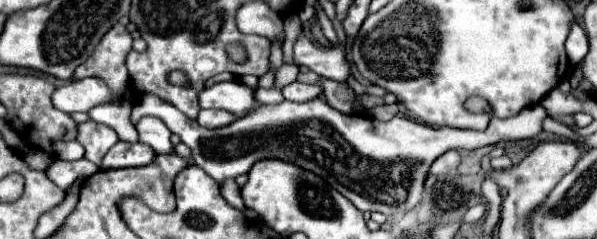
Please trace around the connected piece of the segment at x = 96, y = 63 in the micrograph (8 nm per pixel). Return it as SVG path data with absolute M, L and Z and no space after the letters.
M116 24L89 58L78 66L75 70L75 78L80 80L86 77L104 78L108 86L116 92L118 96L124 94L124 84L128 80L128 70L126 70L126 56L132 50L133 38L130 32L122 26Z

